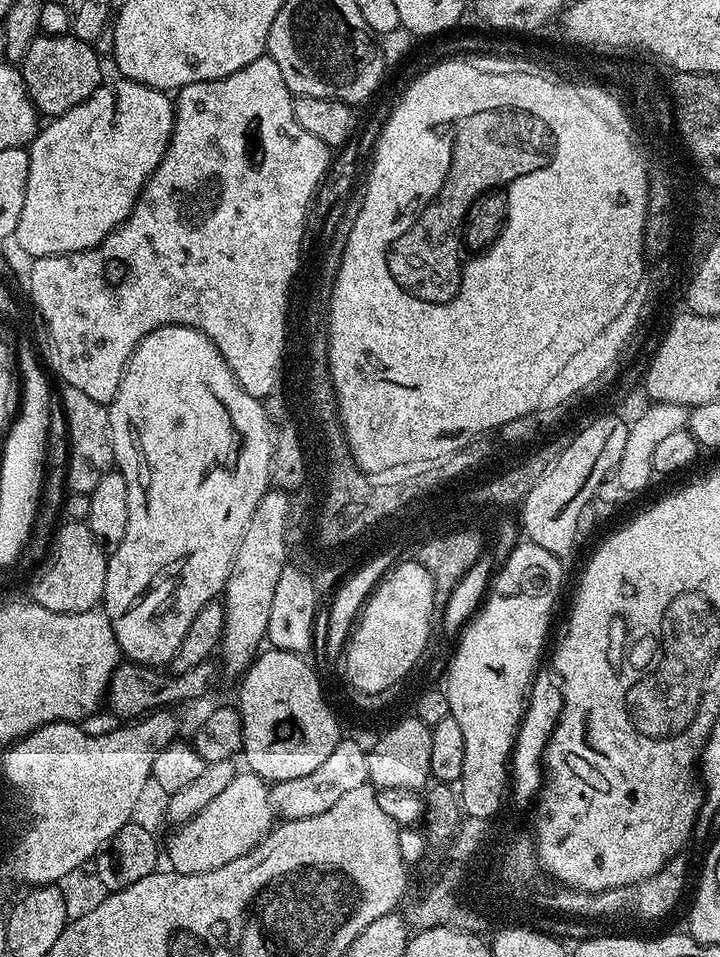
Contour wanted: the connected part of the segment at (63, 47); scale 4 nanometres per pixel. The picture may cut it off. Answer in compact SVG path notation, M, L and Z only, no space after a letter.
M41 34L36 37L34 42L30 42L30 50L26 50L19 70L24 75L24 84L28 87L28 97L41 117L55 118L66 114L66 110L78 106L86 98L90 98L90 94L94 94L94 90L100 88L105 76L103 70L100 69L100 56L92 48L95 47L89 41L80 40L71 34L66 36Z

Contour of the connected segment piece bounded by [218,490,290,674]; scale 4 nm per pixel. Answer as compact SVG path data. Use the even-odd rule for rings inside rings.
M287 491L265 492L250 518L250 526L238 546L236 561L232 563L232 572L224 586L224 639L220 641L218 656L224 659L224 668L228 672L247 672L248 665L265 643L270 622L270 602L274 602L274 586L278 586L278 574L282 574L289 563L290 543L286 535L290 528L288 498Z

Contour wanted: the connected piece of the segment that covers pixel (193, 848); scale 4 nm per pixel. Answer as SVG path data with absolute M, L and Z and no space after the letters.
M241 771L194 818L190 818L184 824L175 829L176 832L168 840L168 852L166 848L166 860L170 863L171 871L182 874L202 874L206 870L218 870L218 866L226 866L226 862L234 862L234 858L242 858L254 846L264 841L264 837L274 827L274 809L272 807L272 794L269 785L253 772Z

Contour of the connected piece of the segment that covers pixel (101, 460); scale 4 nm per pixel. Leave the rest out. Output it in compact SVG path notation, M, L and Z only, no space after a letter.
M65 387L60 392L61 404L64 407L65 422L68 423L68 474L67 491L90 493L106 474L113 471L116 455L110 434L108 409L103 404L94 402L82 390Z

